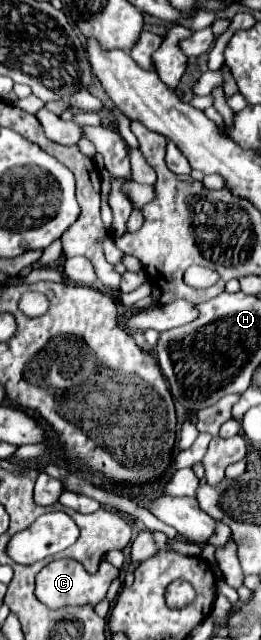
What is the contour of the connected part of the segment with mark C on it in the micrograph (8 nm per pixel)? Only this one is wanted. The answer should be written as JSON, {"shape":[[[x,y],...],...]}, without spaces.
{"shape":[[[55,559],[37,573],[35,595],[41,603],[51,605],[51,609],[61,609],[69,605],[93,605],[95,607],[97,603],[105,599],[105,593],[117,575],[119,575],[119,569],[115,569],[107,561],[101,561],[97,573],[87,573],[85,567],[75,559]]]}

